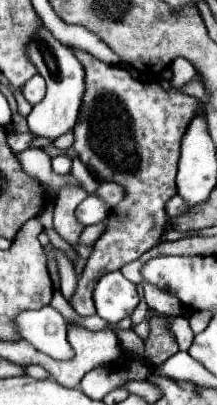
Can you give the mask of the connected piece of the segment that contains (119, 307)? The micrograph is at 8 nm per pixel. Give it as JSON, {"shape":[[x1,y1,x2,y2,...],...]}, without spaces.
{"shape":[[110,272,98,280,94,302,98,316,116,324,134,312,138,306,138,292,136,286,122,276,122,272]]}

